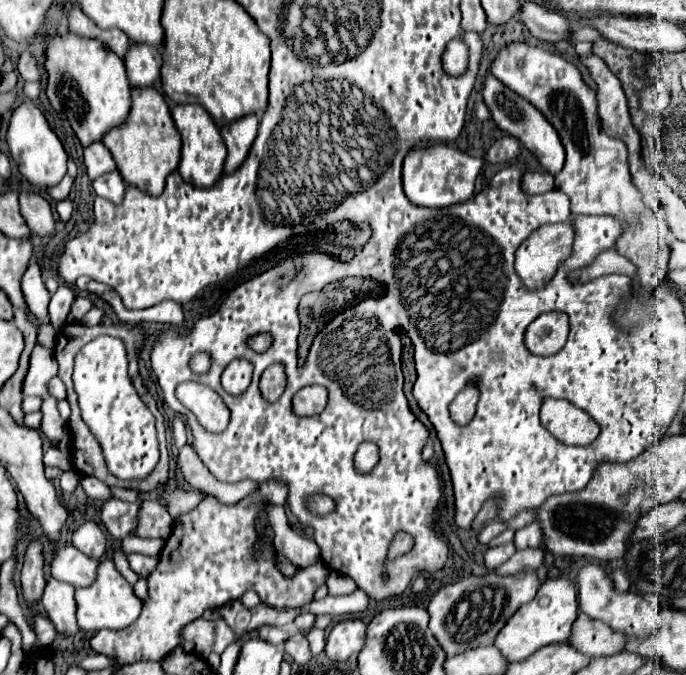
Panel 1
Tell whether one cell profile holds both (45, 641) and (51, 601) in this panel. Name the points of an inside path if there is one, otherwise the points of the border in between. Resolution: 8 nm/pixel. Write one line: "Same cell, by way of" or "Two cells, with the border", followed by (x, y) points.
Two cells, with the border (42, 612), (45, 614), (45, 616), (48, 616), (48, 619), (50, 619), (50, 621), (52, 621), (58, 633)

